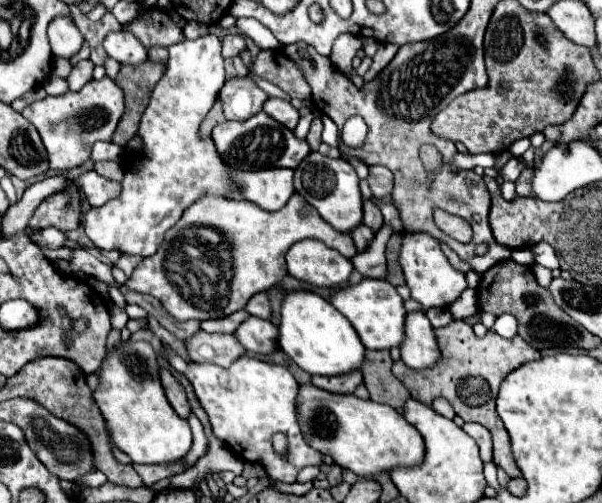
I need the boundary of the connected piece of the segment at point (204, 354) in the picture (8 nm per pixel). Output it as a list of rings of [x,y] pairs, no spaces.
[[[199,331],[193,339],[185,341],[185,349],[191,361],[215,363],[219,367],[229,367],[235,359],[239,359],[245,353],[245,349],[237,343],[233,335],[205,331]]]

